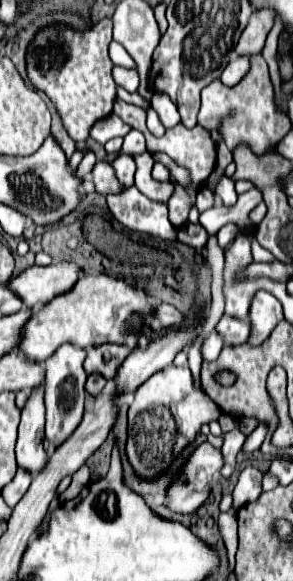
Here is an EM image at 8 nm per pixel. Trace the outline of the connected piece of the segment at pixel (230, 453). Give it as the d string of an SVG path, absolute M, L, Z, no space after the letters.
M233 429L233 431L225 433L223 439L225 439L225 443L221 447L221 453L225 457L225 467L221 469L221 475L223 477L231 477L237 471L236 456L246 440L246 435L241 433L241 429Z

